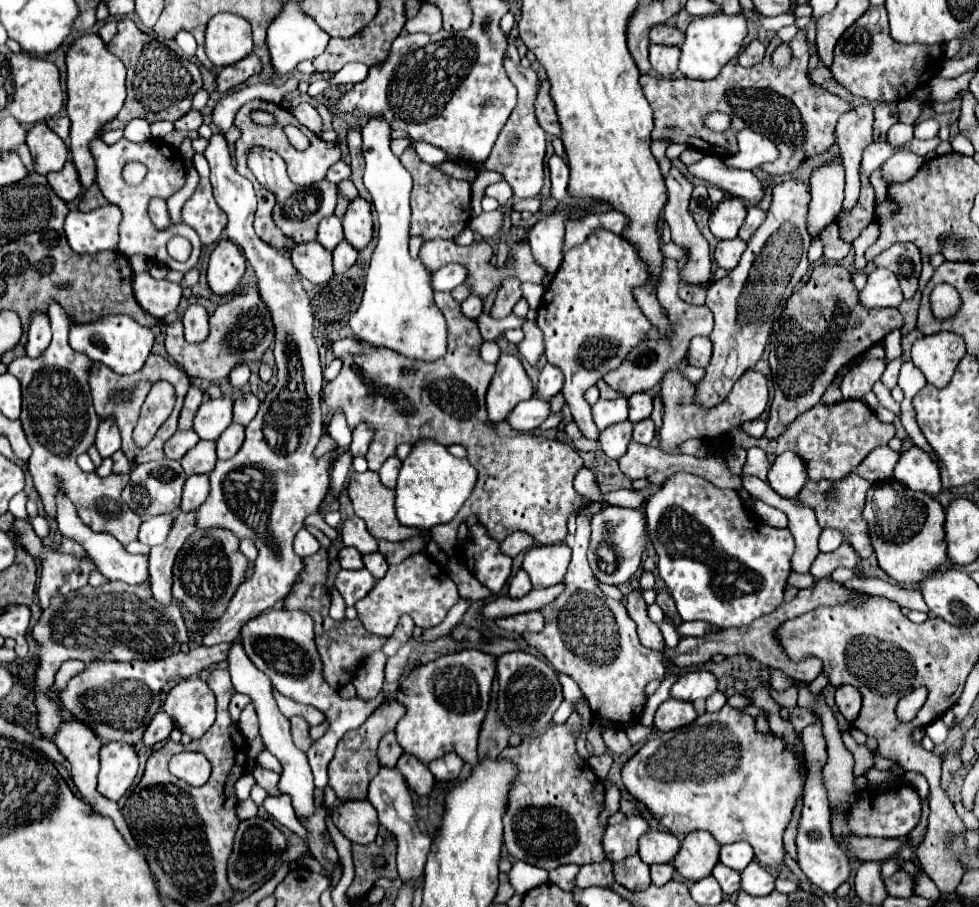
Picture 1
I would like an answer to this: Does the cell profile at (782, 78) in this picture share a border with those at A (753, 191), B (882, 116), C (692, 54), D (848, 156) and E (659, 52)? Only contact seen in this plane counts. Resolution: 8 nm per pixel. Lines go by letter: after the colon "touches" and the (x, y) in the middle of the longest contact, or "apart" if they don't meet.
A: touches (714, 155)
B: apart
C: touches (704, 79)
D: touches (838, 119)
E: touches (664, 76)

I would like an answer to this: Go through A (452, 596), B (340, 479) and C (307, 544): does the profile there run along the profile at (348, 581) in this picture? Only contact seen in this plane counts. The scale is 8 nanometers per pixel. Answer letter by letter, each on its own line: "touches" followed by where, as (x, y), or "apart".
A: touches (365, 594)
B: apart
C: apart

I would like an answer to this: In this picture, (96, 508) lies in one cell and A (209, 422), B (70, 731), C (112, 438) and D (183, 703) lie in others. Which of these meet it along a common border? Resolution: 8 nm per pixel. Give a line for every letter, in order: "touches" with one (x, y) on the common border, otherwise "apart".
A: apart
B: apart
C: touches (96, 431)
D: apart

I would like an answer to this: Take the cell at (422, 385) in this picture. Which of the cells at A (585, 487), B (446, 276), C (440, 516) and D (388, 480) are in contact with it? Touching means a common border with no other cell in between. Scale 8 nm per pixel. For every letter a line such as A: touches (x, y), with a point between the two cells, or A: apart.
A: touches (573, 484)
B: touches (442, 290)
C: touches (466, 499)
D: touches (384, 462)

